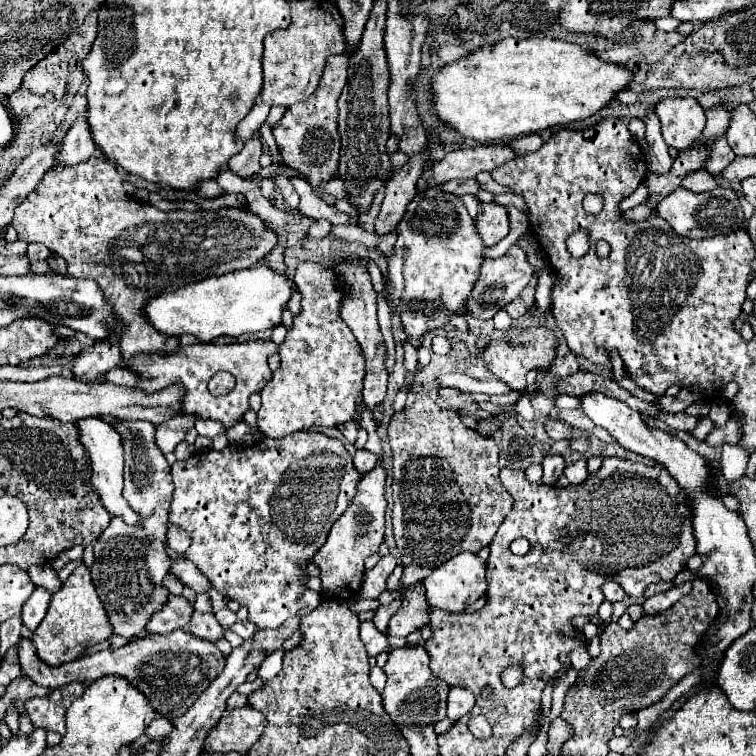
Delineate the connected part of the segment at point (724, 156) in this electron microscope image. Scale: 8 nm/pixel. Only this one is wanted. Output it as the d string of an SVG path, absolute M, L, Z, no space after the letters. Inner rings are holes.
M716 137L710 143L710 157L706 159L706 171L710 175L718 175L732 161L734 161L734 151L730 149L730 145L726 143L724 137Z

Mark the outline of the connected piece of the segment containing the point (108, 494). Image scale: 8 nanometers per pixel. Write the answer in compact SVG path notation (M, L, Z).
M88 417L88 419L82 419L78 421L78 427L80 427L80 439L88 451L88 457L90 457L90 463L92 463L92 487L94 491L100 495L106 511L110 511L112 515L120 515L124 517L124 521L128 525L134 525L138 521L138 515L130 509L128 501L122 497L122 453L124 453L124 445L122 445L122 437L120 433L116 433L116 429L98 419L98 417Z

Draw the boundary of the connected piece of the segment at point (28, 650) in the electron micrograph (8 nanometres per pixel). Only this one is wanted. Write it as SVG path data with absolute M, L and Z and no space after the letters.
M182 629L166 635L138 639L136 643L124 645L120 649L110 647L106 651L80 657L78 661L60 667L50 667L44 661L38 661L38 655L34 653L34 643L28 637L22 637L18 641L18 659L26 677L36 681L36 685L50 689L58 689L72 681L88 683L104 675L122 675L150 699L152 707L160 715L166 715L170 719L186 713L186 709L190 709L190 703L194 703L198 695L210 685L210 681L214 681L214 677L224 669L224 657L216 645L210 645L210 641L202 641Z

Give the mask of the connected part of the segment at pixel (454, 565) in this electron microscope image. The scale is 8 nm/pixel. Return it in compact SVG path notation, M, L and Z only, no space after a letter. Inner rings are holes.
M458 553L450 561L442 563L438 569L432 571L430 577L422 581L426 589L426 601L430 607L448 611L448 613L464 613L468 605L472 605L476 599L480 599L486 593L486 577L484 577L484 563L474 553Z

